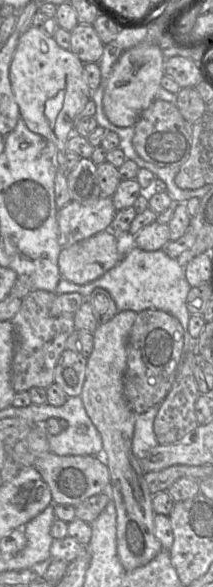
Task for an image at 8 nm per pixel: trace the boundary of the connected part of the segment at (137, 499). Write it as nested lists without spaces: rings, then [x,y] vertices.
[[[131,310],[120,311],[111,320],[96,328],[93,333],[94,346],[91,355],[87,358],[86,377],[80,394],[87,415],[102,437],[102,457],[108,466],[111,480],[111,489],[108,489],[108,492],[117,511],[117,555],[125,571],[146,565],[163,550],[160,541],[154,534],[153,494],[149,491],[144,478],[145,473],[132,450],[137,415],[129,408],[123,393],[123,376],[127,365],[126,344],[136,316],[137,313]]]

